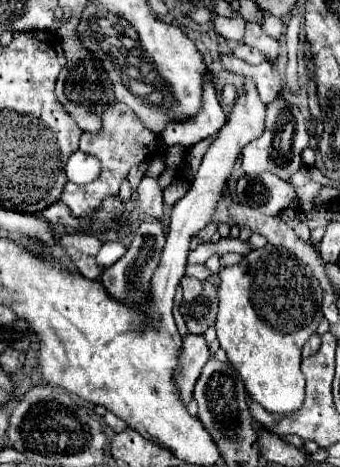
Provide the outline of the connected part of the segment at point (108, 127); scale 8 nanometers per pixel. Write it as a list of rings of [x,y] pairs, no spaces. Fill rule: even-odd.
[[[116,103],[114,107],[108,107],[102,115],[102,131],[100,133],[82,133],[80,137],[80,149],[84,153],[92,153],[102,161],[102,173],[96,181],[88,185],[76,185],[68,183],[62,191],[62,201],[72,209],[74,215],[86,215],[90,211],[96,211],[102,201],[110,195],[118,195],[120,183],[126,179],[132,165],[140,165],[146,161],[146,157],[156,155],[158,139],[154,133],[150,133],[140,119],[130,111],[126,105]]]

